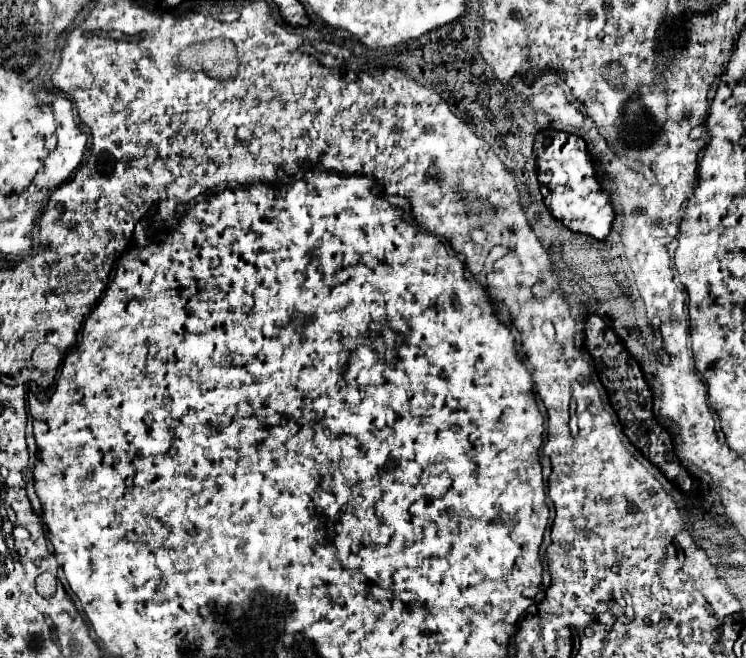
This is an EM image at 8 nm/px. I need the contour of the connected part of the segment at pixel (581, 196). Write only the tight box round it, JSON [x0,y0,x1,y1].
[535,130,615,240]

